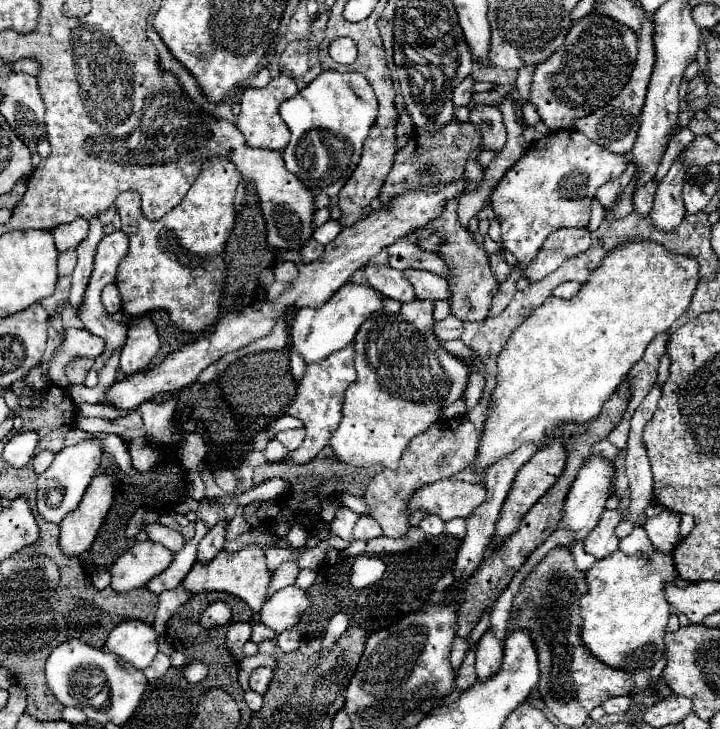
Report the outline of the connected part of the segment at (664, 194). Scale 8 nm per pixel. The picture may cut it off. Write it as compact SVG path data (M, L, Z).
M677 159L655 191L655 201L653 201L649 219L653 227L665 233L673 233L681 225L687 213L683 207L683 199L681 199L683 177L685 177L685 167L683 167L683 161Z

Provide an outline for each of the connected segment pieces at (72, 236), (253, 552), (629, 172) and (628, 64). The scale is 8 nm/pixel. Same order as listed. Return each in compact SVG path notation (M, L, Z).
M75 219L73 223L55 227L51 231L57 251L65 251L69 247L77 247L87 237L87 233L89 233L89 223L85 219Z
M251 543L233 553L221 549L221 553L217 553L217 557L209 565L195 563L193 569L187 573L187 577L183 579L183 589L189 595L201 593L201 591L223 591L223 593L243 599L253 611L259 611L261 605L267 601L269 577L271 575L269 575L267 563L265 563L265 545Z
M629 163L627 165L627 169L625 169L625 173L621 175L621 177L617 177L617 179L611 179L609 183L605 183L605 185L601 185L599 187L599 191L597 191L597 199L603 203L603 207L605 209L609 209L609 207L613 207L613 203L615 203L615 199L619 197L619 193L629 185L629 181L633 179L633 171L635 171L635 167L633 167L633 163Z
M589 13L575 23L565 43L549 57L539 63L533 75L529 103L537 107L541 121L551 129L569 129L577 119L605 107L629 81L637 55L635 33L599 13Z

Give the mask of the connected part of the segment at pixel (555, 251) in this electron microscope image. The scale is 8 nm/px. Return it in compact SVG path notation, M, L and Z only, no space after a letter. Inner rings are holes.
M565 227L549 235L549 239L543 243L541 251L537 251L529 265L517 267L521 267L521 275L527 277L527 281L535 283L547 277L551 271L555 271L569 257L587 251L589 245L591 231L587 227Z

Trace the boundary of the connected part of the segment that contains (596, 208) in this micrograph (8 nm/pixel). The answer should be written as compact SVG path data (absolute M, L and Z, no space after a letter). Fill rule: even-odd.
M593 199L593 211L591 211L591 221L589 221L589 229L591 231L595 231L601 225L603 213L605 213L605 209L601 207L601 203L597 203L597 199Z

